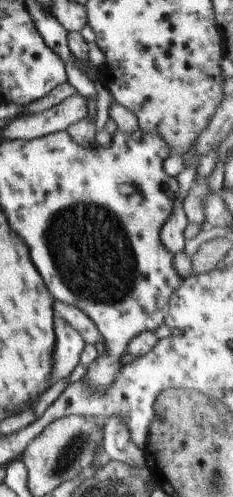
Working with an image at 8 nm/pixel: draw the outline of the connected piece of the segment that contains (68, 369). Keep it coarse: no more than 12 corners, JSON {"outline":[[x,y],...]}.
{"outline":[[55,316],[53,380],[69,377],[86,342]]}

